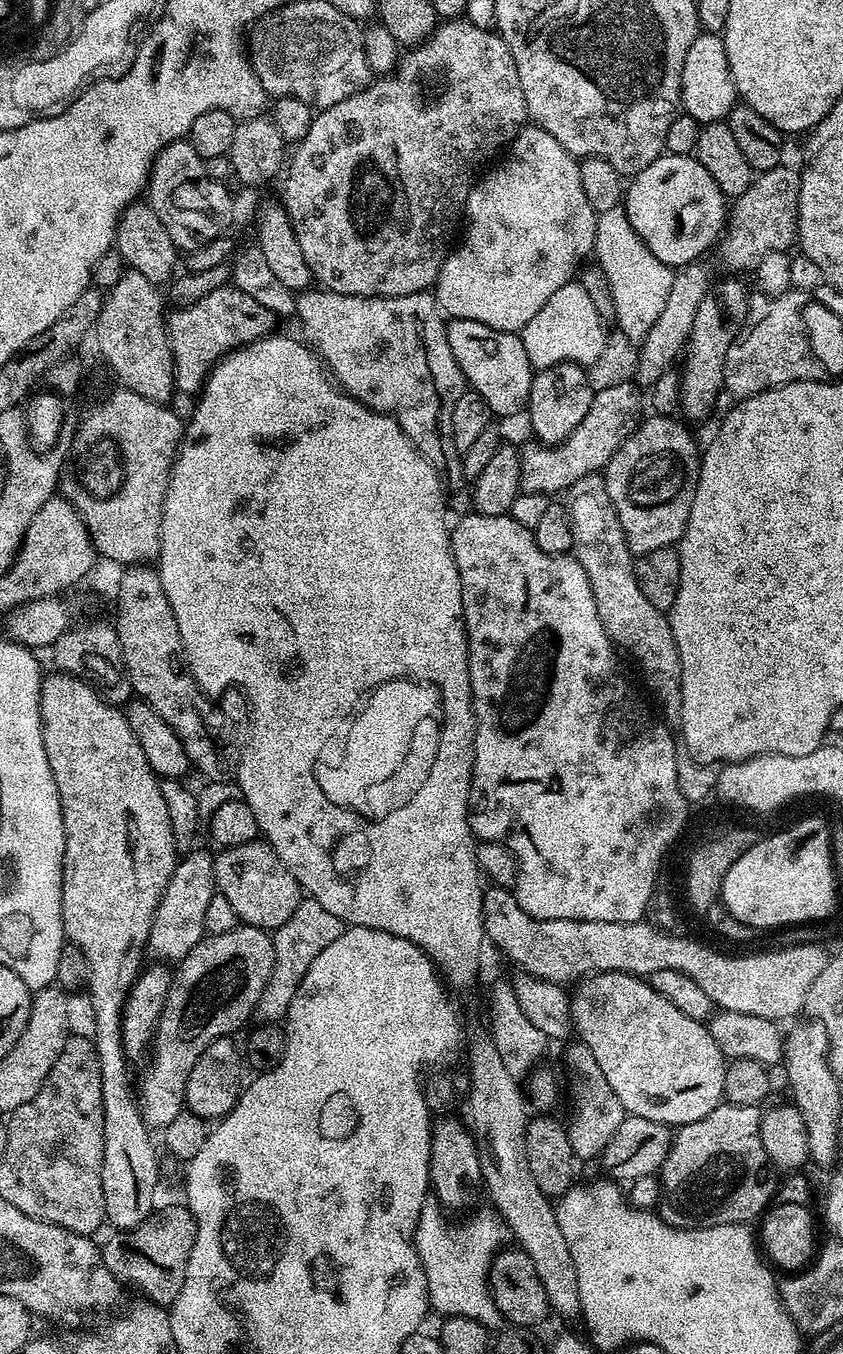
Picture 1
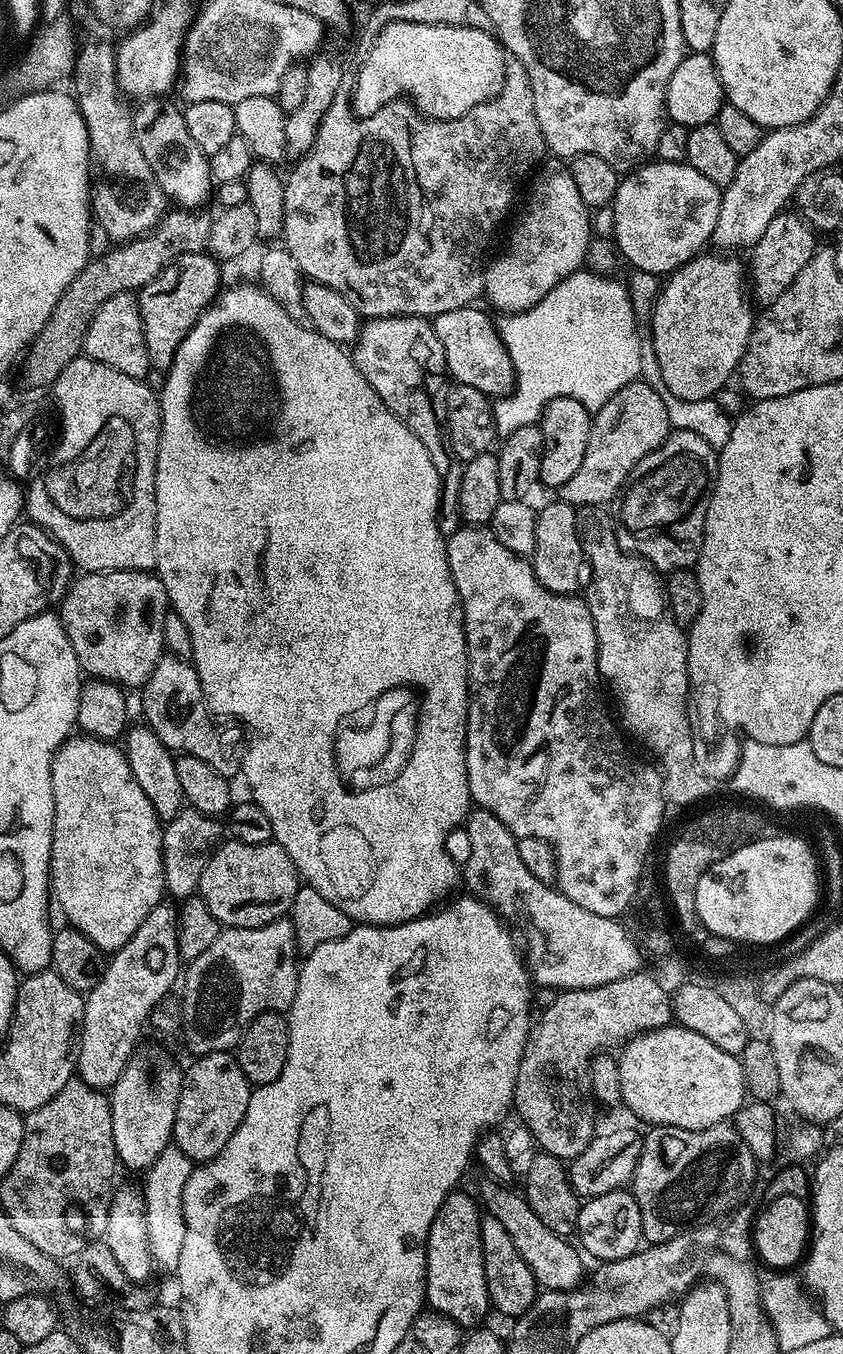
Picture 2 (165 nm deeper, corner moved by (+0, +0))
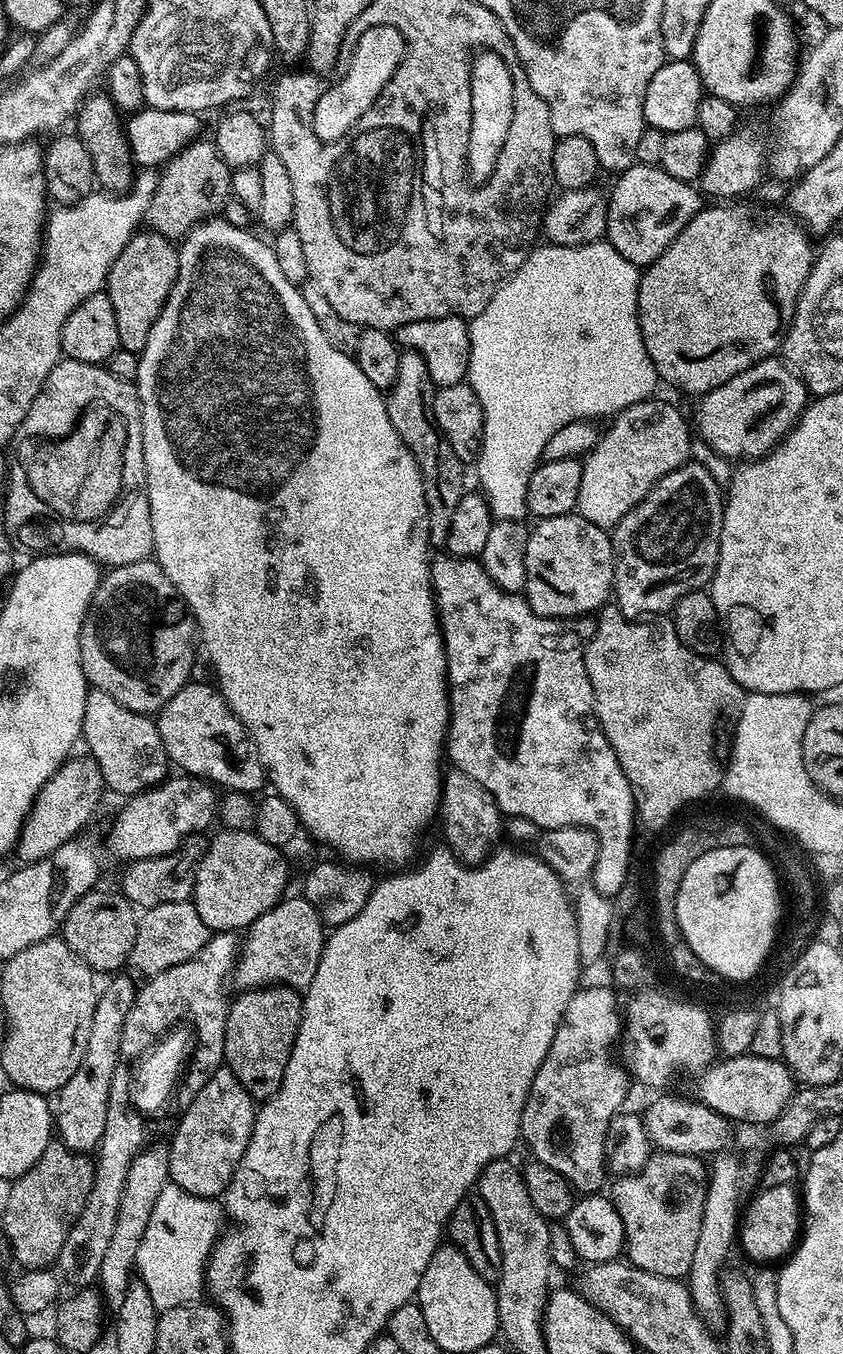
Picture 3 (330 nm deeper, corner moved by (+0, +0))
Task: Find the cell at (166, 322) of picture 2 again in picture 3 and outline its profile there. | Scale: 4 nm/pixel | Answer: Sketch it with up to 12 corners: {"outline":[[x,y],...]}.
{"outline":[[137,231],[106,291],[120,347],[146,346],[178,278],[178,248]]}

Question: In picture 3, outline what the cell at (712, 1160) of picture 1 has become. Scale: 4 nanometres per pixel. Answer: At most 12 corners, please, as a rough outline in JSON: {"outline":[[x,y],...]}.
{"outline":[[656,1150],[612,1180],[627,1263],[687,1277],[709,1165]]}

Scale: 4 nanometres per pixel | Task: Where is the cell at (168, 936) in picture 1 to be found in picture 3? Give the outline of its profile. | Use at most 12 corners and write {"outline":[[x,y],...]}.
{"outline":[[137,981],[96,997],[82,1062],[54,1096],[54,1132],[88,1154],[106,1130],[122,1022]]}

